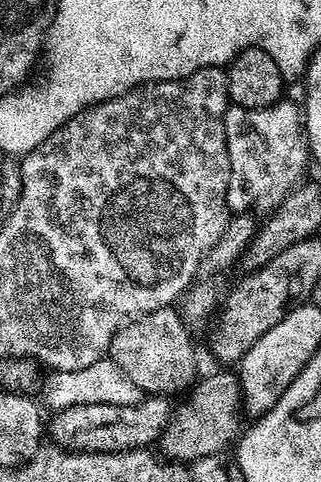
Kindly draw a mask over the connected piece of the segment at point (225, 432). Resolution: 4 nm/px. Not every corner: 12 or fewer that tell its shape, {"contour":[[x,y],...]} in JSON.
{"contour":[[234,372],[200,378],[157,442],[182,465],[238,434]]}

